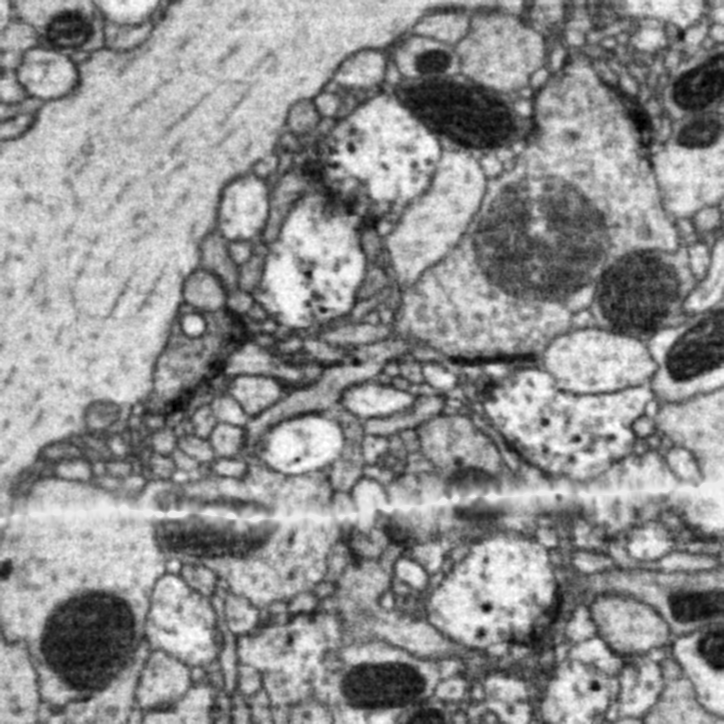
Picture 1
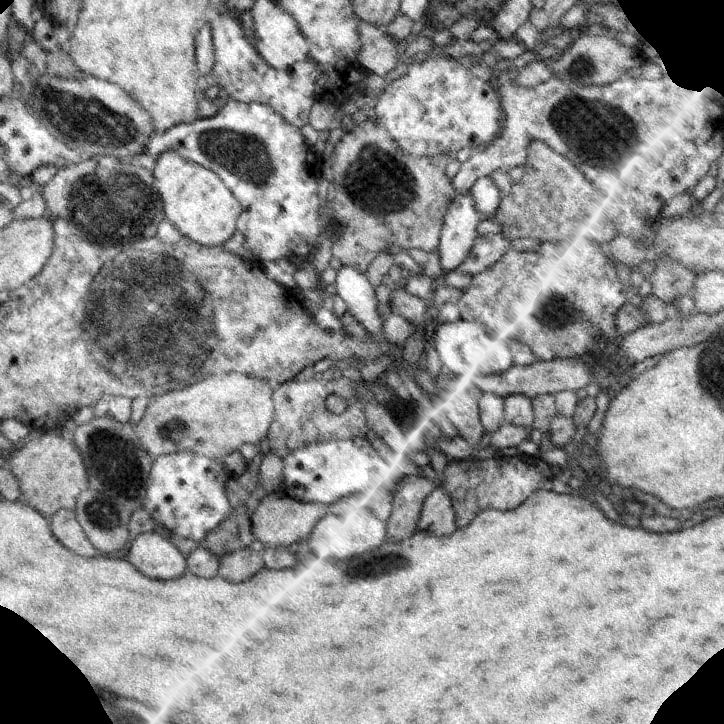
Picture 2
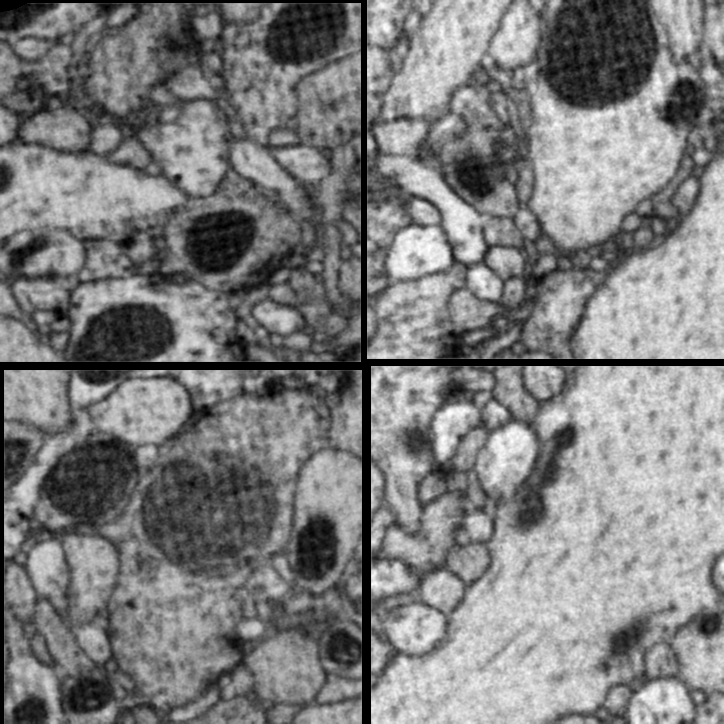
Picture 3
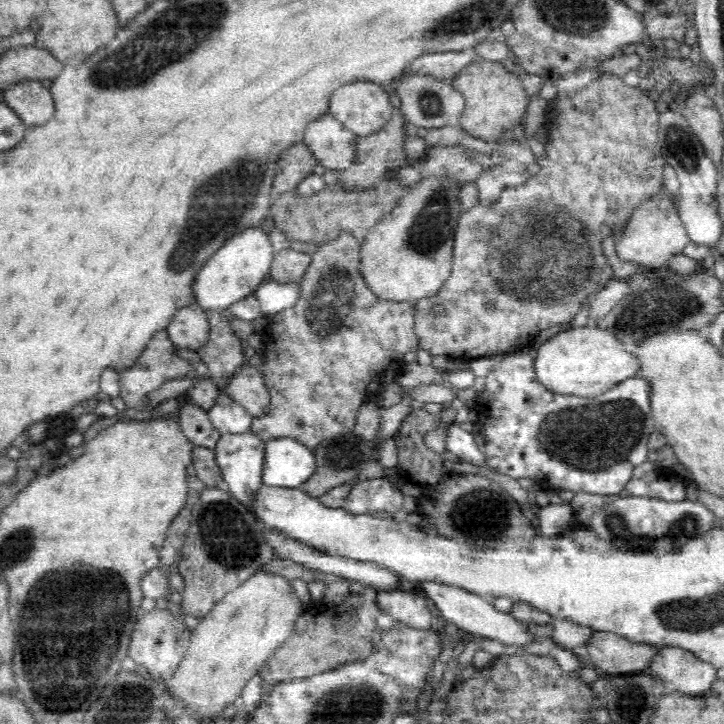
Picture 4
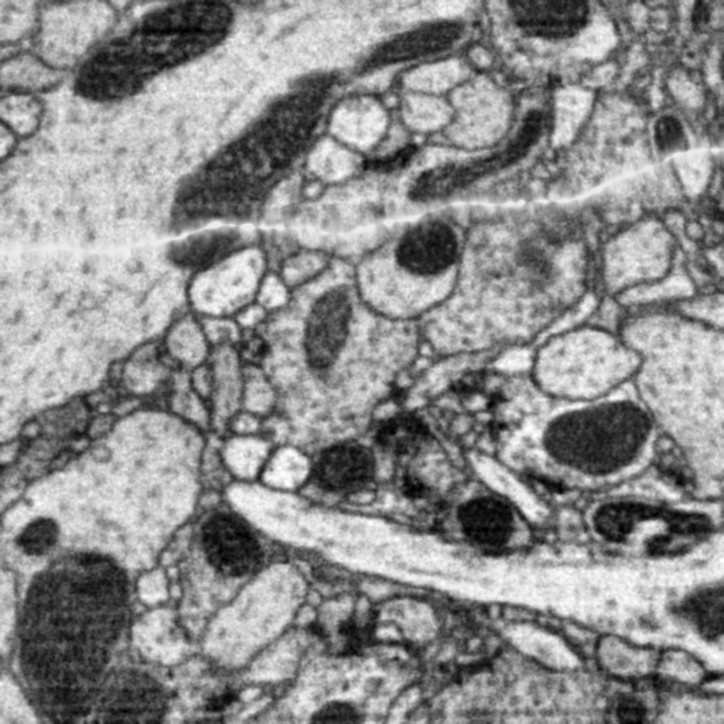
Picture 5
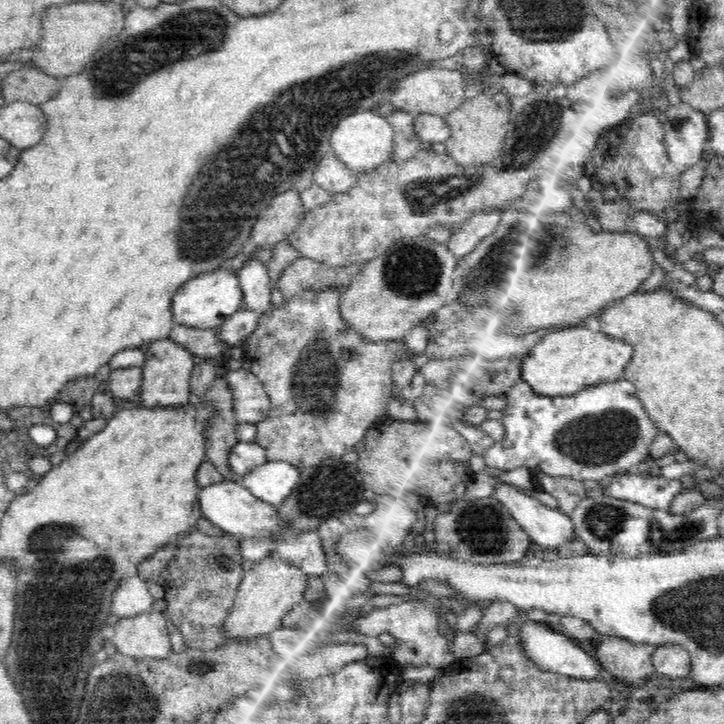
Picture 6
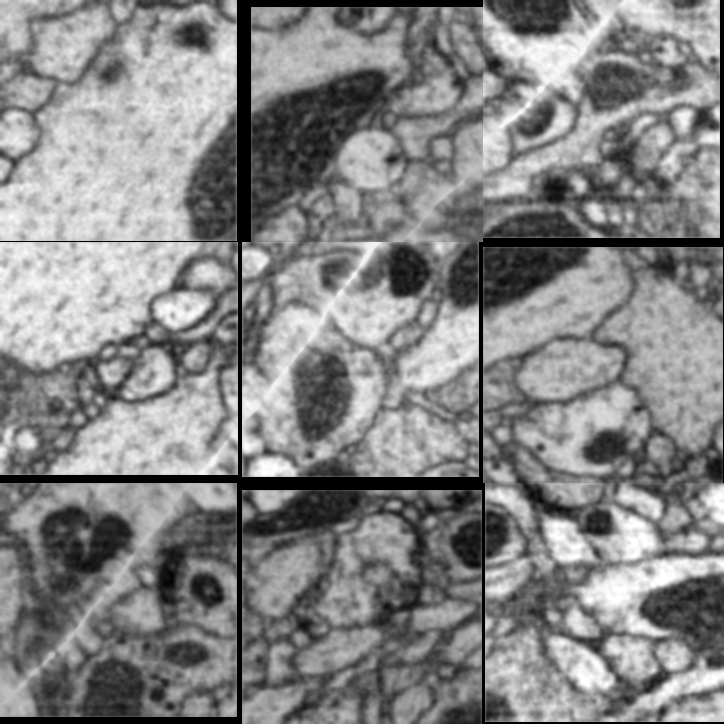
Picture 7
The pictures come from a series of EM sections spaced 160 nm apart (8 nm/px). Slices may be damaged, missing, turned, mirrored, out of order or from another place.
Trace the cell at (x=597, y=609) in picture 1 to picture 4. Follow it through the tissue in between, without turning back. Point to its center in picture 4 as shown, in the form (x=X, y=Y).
(x=611, y=653)

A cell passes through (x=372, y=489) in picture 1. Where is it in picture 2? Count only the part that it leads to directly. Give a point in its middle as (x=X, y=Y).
(x=458, y=234)

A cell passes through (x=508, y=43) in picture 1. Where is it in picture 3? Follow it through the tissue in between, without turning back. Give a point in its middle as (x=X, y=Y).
(x=286, y=667)

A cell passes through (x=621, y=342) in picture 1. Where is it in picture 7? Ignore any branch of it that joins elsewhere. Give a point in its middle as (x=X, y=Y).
(x=562, y=370)

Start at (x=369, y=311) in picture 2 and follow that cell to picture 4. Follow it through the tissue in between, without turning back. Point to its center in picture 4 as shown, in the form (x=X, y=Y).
(x=460, y=443)

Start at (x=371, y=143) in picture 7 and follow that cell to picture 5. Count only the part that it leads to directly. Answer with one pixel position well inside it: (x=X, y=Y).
(x=362, y=123)

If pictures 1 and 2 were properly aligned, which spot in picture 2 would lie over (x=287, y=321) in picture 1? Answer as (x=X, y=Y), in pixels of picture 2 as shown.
(x=380, y=445)

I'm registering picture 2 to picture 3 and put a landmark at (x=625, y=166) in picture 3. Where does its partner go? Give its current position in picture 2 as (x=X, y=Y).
(x=669, y=464)

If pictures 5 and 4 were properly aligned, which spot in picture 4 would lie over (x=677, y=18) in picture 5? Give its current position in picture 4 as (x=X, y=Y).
(x=682, y=17)

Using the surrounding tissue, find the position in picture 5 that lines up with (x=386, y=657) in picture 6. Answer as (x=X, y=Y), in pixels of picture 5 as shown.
(x=388, y=660)

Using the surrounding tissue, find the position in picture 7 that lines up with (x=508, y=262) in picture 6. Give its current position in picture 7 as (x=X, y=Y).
(x=511, y=256)

